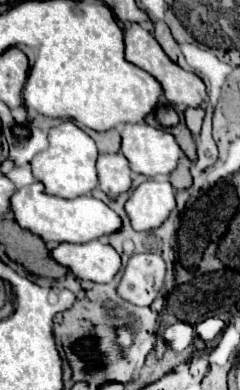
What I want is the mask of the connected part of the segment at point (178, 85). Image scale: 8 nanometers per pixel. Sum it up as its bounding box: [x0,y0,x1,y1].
[124,24,206,106]

